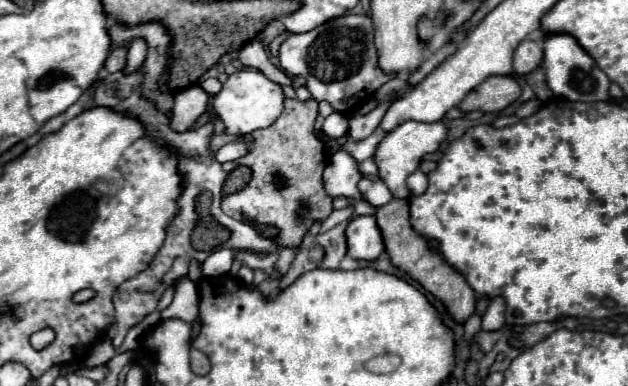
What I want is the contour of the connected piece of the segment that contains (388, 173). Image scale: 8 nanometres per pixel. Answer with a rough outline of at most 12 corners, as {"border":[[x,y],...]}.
{"border":[[404,122],[376,146],[374,162],[394,198],[446,138],[442,122]]}

